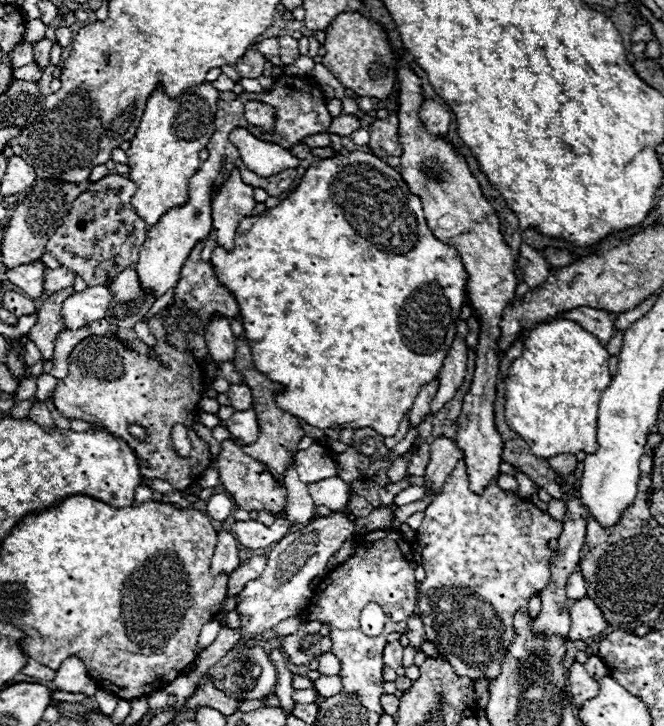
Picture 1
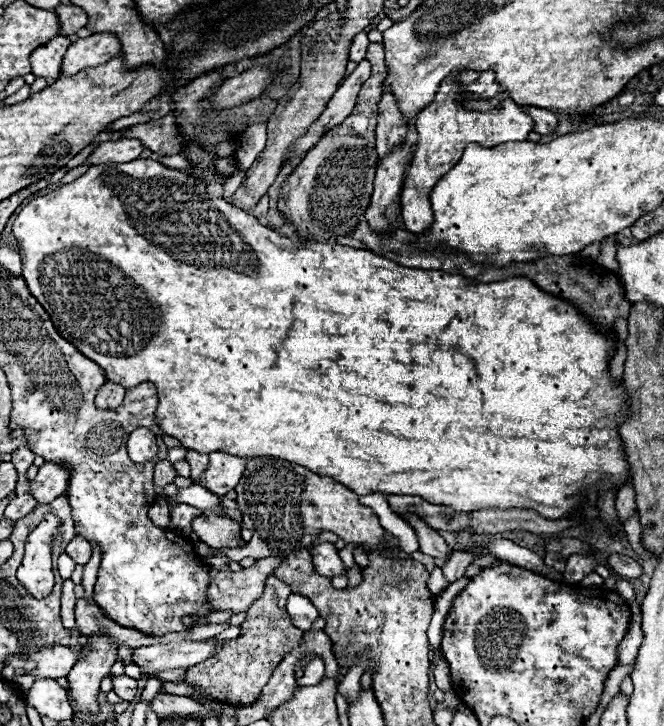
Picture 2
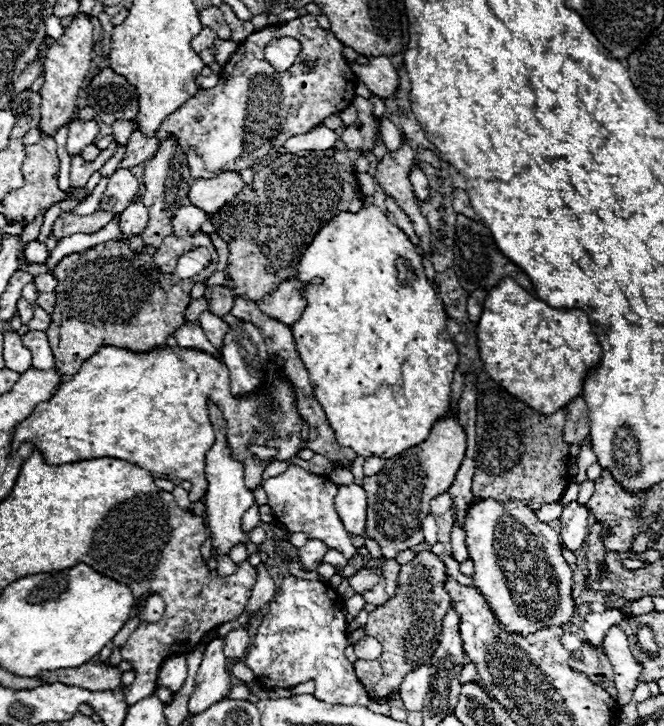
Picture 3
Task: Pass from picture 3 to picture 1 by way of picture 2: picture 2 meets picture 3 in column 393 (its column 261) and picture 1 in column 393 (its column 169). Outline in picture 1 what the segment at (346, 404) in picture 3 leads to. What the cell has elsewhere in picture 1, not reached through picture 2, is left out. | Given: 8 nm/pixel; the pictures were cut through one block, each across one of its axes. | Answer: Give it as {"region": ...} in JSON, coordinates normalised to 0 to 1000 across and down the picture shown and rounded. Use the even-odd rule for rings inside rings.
{"region":[[[536,207],[536,209],[521,209],[521,212],[509,212],[509,215],[503,215],[503,218],[485,218],[485,220],[479,220],[479,223],[470,223],[470,226],[464,229],[464,234],[458,237],[458,242],[455,242],[449,259],[446,259],[434,273],[428,273],[416,287],[401,289],[401,295],[392,295],[392,298],[370,298],[367,303],[361,303],[358,320],[355,320],[352,344],[343,347],[343,344],[325,339],[322,347],[319,347],[319,366],[322,366],[325,383],[331,386],[331,391],[337,391],[337,394],[352,405],[355,416],[361,419],[361,435],[364,435],[364,446],[367,446],[367,466],[373,468],[373,474],[377,474],[377,479],[380,479],[380,493],[383,493],[386,507],[389,507],[392,512],[398,512],[404,521],[410,521],[413,526],[419,526],[419,529],[428,532],[428,540],[425,540],[425,543],[416,543],[416,556],[419,556],[419,562],[428,562],[431,567],[440,567],[449,579],[455,579],[455,581],[461,581],[461,584],[467,584],[467,587],[476,587],[476,590],[533,590],[533,592],[536,592],[536,590],[557,587],[557,590],[563,590],[566,595],[572,595],[575,601],[593,601],[593,598],[596,598],[605,573],[620,562],[620,554],[623,554],[627,543],[633,540],[633,534],[636,534],[639,529],[645,529],[651,521],[657,521],[657,515],[663,512],[666,499],[669,499],[669,493],[672,493],[672,488],[675,488],[675,482],[678,482],[678,477],[681,477],[681,471],[684,471],[684,466],[687,466],[687,441],[693,438],[693,427],[696,427],[696,421],[699,421],[699,413],[702,413],[702,386],[705,386],[705,377],[702,377],[696,361],[693,361],[693,353],[690,353],[687,342],[684,342],[684,339],[675,339],[675,336],[669,336],[669,333],[663,333],[660,328],[654,328],[651,317],[648,317],[645,309],[642,309],[633,273],[614,262],[614,256],[608,253],[602,237],[596,237],[590,229],[584,229],[584,226],[581,226],[578,220],[572,220],[569,215],[563,215],[563,212],[557,212],[557,209],[542,209],[542,207]]]}

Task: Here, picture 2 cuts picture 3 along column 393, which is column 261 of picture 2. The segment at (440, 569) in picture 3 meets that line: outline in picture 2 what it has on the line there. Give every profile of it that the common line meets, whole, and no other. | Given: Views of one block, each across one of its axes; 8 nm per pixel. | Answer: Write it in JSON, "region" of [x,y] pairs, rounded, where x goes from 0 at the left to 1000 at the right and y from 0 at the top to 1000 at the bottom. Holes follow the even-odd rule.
{"region":[[[407,793],[401,799],[398,821],[392,826],[386,826],[386,832],[380,832],[380,837],[373,837],[373,843],[370,843],[373,851],[361,860],[361,865],[364,865],[361,879],[340,882],[340,887],[328,895],[328,901],[322,906],[283,920],[277,939],[292,942],[295,948],[301,948],[307,956],[319,959],[328,967],[340,967],[340,970],[352,970],[352,972],[373,972],[373,970],[386,967],[398,942],[410,931],[413,920],[428,909],[428,904],[437,895],[452,890],[455,873],[458,873],[440,862],[440,857],[431,846],[431,824],[438,817],[440,813],[434,804],[428,804],[416,793]],[[416,810],[422,810],[425,815],[422,818],[413,815]],[[422,824],[428,824],[428,826],[422,826]],[[410,862],[422,862],[422,868],[434,868],[434,873],[401,873],[401,868],[413,868]]]}

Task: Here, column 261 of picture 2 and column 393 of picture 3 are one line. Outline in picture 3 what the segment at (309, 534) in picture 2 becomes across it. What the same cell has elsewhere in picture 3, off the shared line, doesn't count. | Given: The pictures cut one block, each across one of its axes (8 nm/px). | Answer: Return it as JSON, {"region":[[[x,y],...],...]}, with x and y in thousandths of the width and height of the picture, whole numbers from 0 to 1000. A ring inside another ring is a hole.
{"region":[[[678,565],[675,573],[666,573],[663,579],[654,581],[645,603],[636,612],[620,614],[611,623],[581,634],[575,650],[563,656],[548,656],[545,672],[551,675],[554,683],[566,683],[557,686],[554,694],[551,738],[563,741],[572,749],[575,763],[581,769],[596,769],[599,760],[620,755],[630,747],[639,747],[636,716],[639,711],[648,708],[648,689],[678,672],[699,634],[702,612],[705,612],[702,595]]]}

